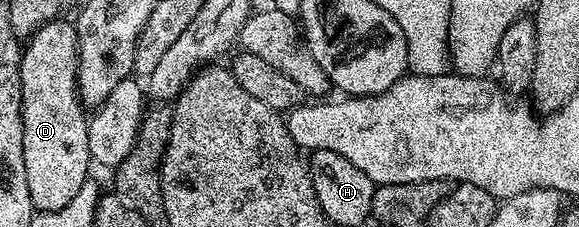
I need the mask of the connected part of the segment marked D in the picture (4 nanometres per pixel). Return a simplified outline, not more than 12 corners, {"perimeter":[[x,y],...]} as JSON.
{"perimeter":[[64,17],[20,52],[22,161],[36,211],[66,209],[90,177]]}

